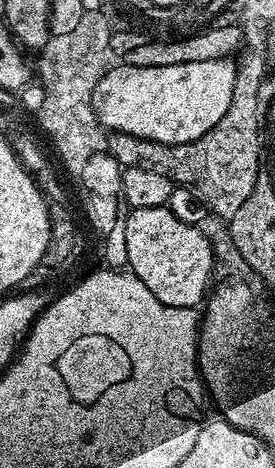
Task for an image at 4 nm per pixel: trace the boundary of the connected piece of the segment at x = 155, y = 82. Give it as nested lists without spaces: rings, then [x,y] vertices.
[[[231,58],[196,61],[186,65],[166,65],[165,67],[132,67],[121,62],[118,69],[105,73],[93,91],[92,105],[98,122],[109,132],[116,130],[145,137],[150,141],[176,146],[190,142],[195,136],[202,136],[212,129],[217,121],[230,108],[234,78],[234,63]]]

